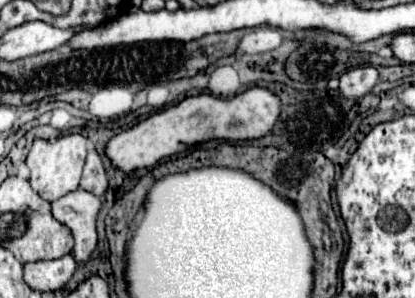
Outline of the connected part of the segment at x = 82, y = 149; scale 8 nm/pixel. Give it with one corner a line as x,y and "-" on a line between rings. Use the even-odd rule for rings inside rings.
79,133
63,135
53,141
49,139
35,139
31,151
27,155
27,165
31,169
31,187
47,201
57,201
59,197
79,189
81,171
87,157
87,139

